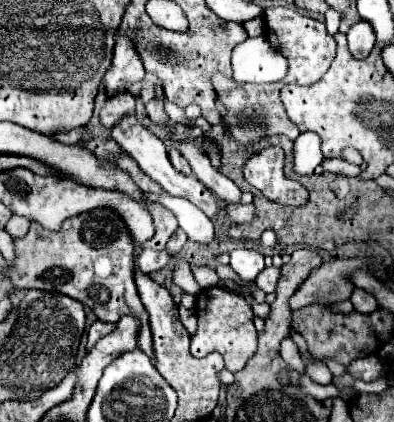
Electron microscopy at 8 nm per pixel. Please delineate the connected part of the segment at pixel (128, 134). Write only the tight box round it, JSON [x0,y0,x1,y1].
[112,116,226,230]

